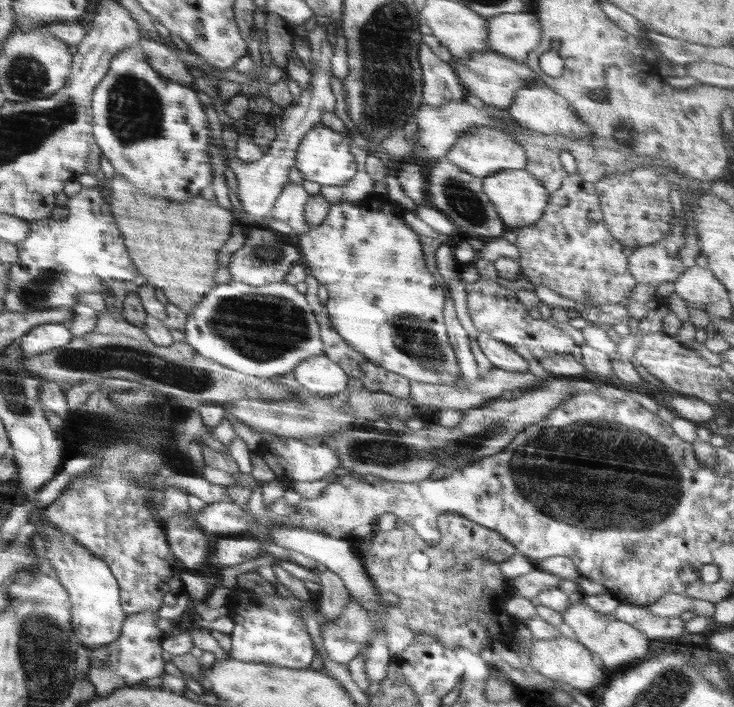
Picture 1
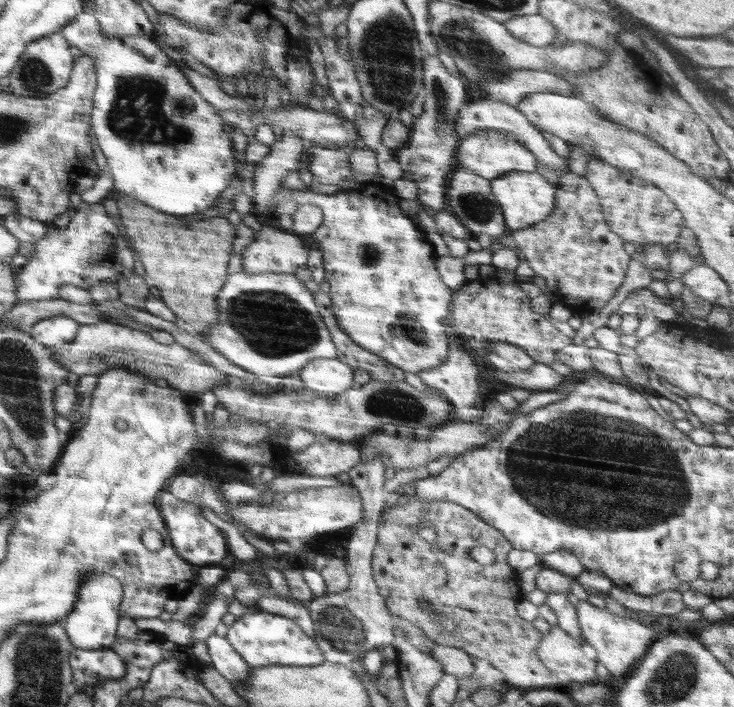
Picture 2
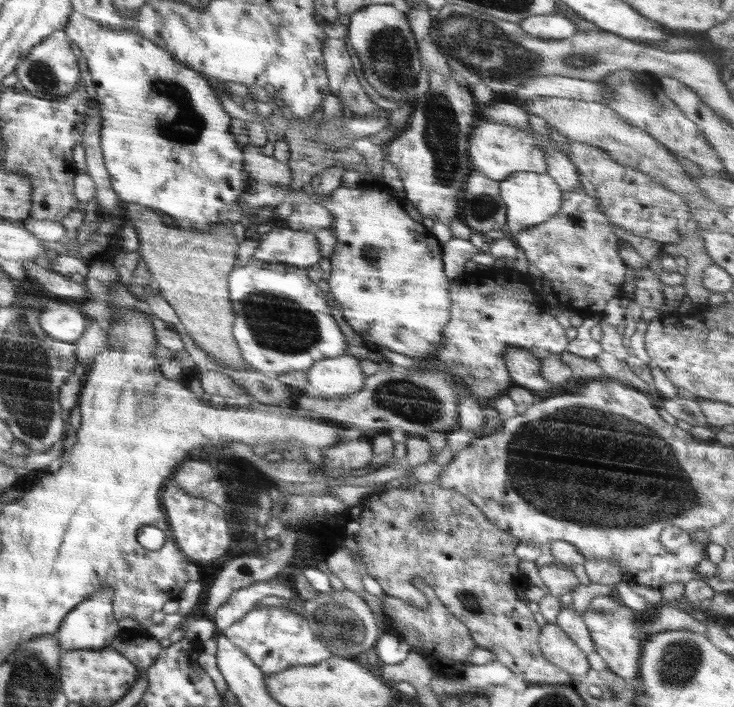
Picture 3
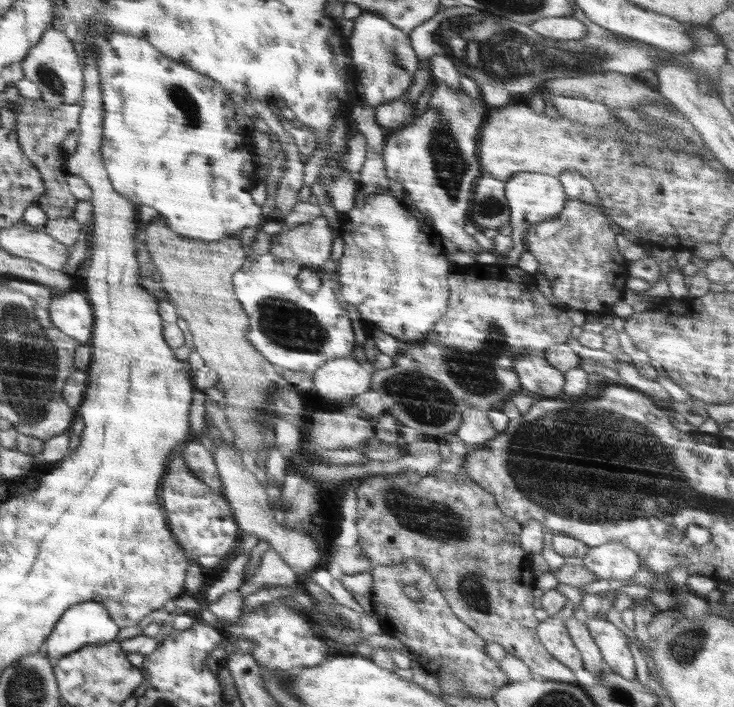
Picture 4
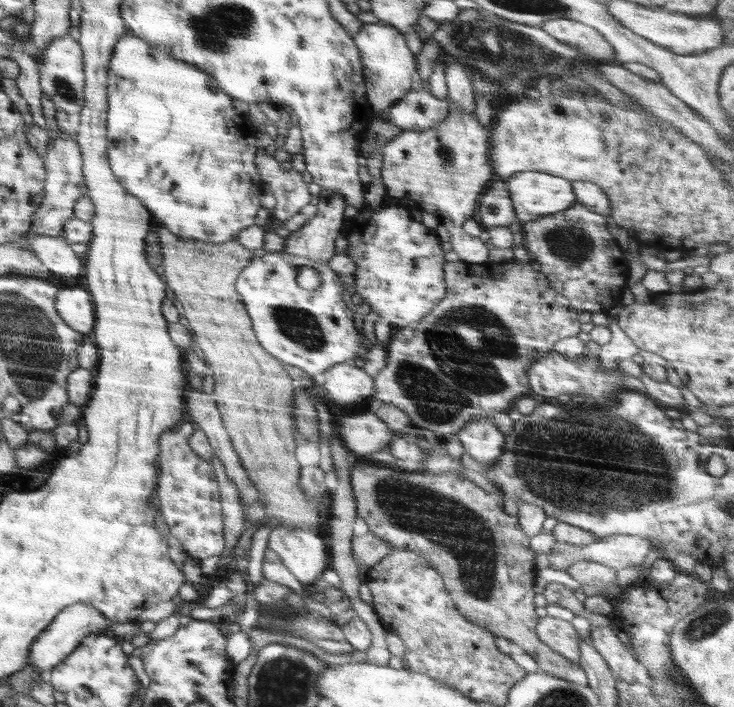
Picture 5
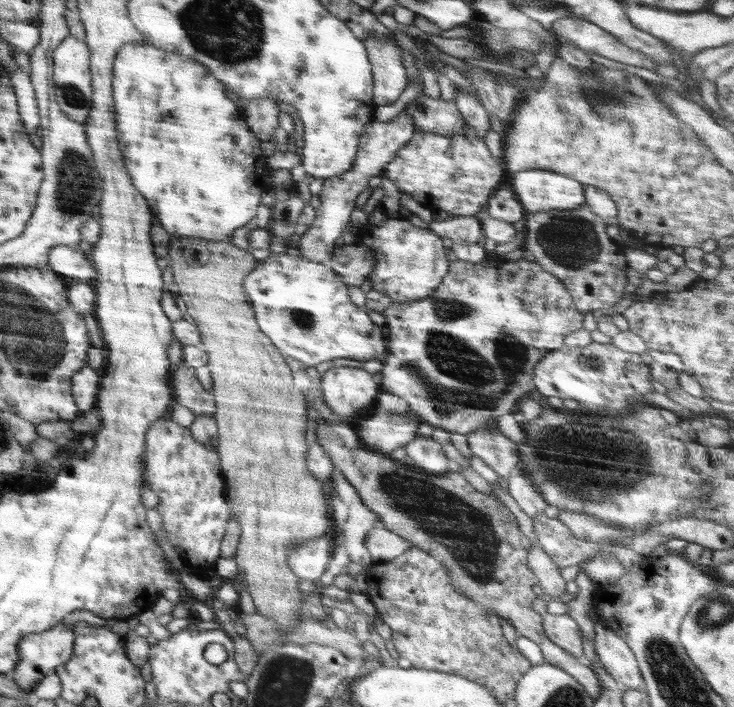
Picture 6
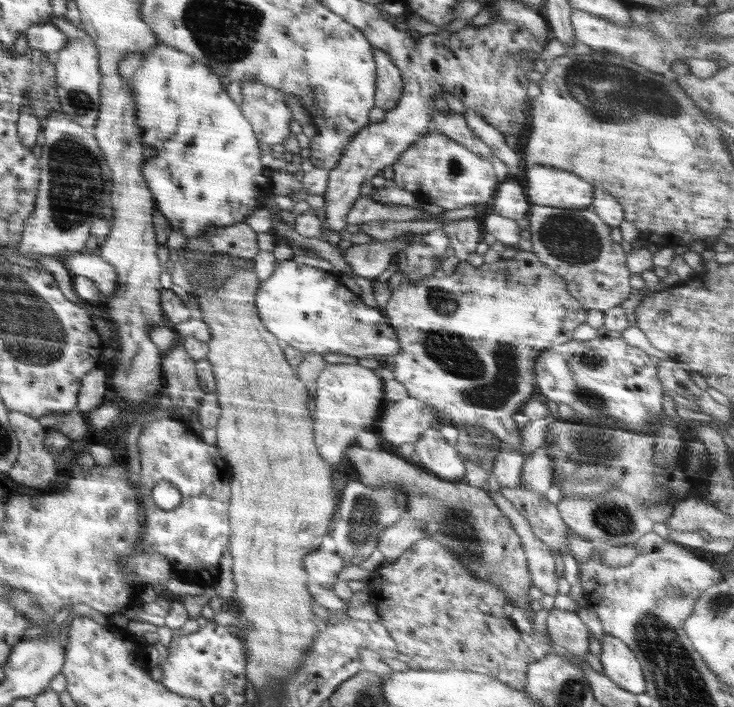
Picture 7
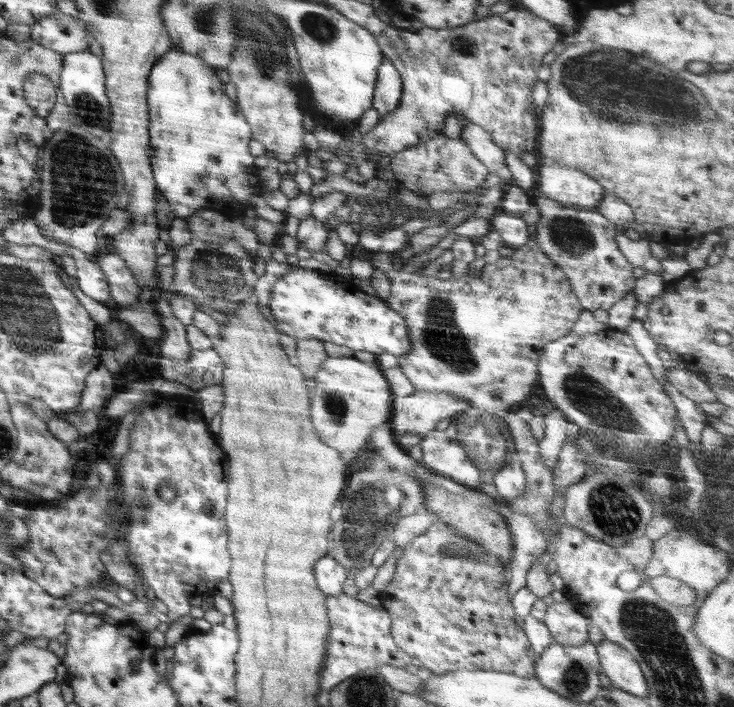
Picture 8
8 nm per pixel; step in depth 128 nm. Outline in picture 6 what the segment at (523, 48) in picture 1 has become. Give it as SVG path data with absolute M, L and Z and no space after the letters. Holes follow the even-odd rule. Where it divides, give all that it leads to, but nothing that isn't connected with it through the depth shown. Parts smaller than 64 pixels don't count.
M563 18L557 21L550 31L558 39L576 44L587 54L596 53L607 59L650 71L654 71L657 67L657 62L653 58L625 46L616 36L589 22L588 19Z

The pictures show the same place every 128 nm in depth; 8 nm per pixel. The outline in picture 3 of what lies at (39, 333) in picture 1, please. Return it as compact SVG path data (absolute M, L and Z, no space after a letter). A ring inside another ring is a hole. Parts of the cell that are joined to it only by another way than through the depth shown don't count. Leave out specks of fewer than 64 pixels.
M50 304L38 318L40 329L56 339L66 342L76 342L86 326L88 320L81 314L81 310L70 304Z

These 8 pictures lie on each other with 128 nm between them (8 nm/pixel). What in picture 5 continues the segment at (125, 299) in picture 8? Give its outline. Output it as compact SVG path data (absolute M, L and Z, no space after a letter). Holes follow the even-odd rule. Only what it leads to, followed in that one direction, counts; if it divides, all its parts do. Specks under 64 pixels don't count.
M30 232L22 234L28 241L36 257L44 263L44 266L53 273L54 276L83 276L84 259L74 253L70 247L71 243L64 237L32 236Z

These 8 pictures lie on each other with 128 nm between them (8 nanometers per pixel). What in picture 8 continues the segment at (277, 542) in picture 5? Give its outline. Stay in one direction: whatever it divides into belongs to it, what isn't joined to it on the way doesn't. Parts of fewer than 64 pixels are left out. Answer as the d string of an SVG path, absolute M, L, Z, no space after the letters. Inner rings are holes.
M330 555L320 558L314 566L314 577L318 589L324 594L338 596L344 591L347 570Z

